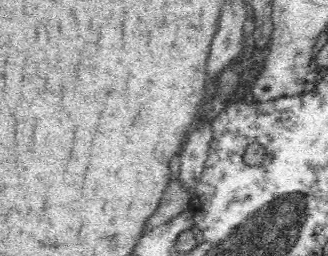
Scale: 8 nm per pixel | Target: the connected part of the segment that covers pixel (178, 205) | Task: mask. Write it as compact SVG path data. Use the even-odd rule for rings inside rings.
M179 178L171 180L161 196L159 207L148 217L145 222L144 233L148 234L156 226L165 225L171 218L178 216L190 208L190 201L194 193L185 190Z

